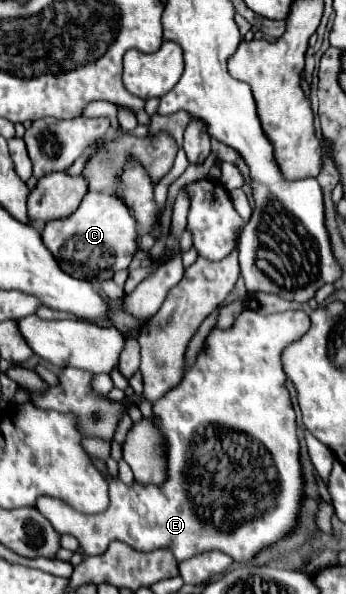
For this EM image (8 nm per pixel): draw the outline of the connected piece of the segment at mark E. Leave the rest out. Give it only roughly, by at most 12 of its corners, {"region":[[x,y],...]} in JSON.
{"region":[[241,311],[153,405],[161,487],[37,509],[117,539],[249,563],[299,527],[279,355],[305,311]]}

